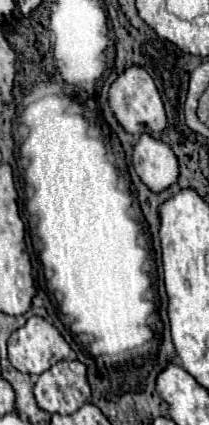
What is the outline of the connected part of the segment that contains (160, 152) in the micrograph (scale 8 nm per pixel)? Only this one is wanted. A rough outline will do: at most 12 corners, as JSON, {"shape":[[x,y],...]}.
{"shape":[[140,136],[132,164],[152,192],[180,176],[176,154],[162,140]]}

